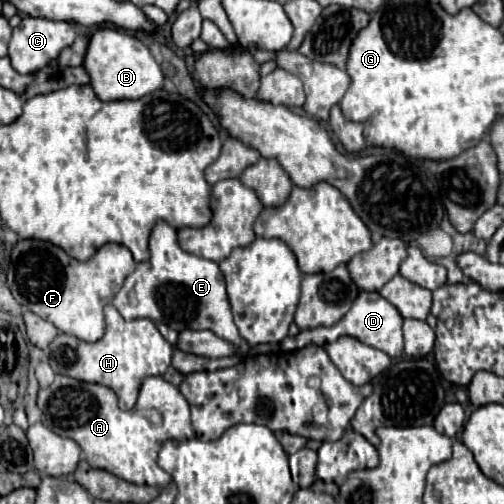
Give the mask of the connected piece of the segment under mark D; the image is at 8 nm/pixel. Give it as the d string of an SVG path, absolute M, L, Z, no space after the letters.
M361 291L359 297L355 299L353 307L349 309L349 313L345 313L345 317L331 327L317 327L317 329L307 329L301 331L295 337L285 337L285 341L279 345L283 351L297 351L303 349L305 345L325 345L329 341L335 341L337 337L349 335L359 339L365 345L371 345L375 349L385 351L389 357L401 357L403 355L403 335L401 335L401 325L403 325L403 317L399 315L399 311L387 301L383 299L379 293L371 293L371 291Z

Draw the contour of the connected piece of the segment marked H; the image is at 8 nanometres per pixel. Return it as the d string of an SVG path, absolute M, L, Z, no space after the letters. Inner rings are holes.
M113 305L105 307L105 323L105 335L95 343L85 343L73 335L59 333L49 345L49 361L55 373L69 375L85 383L105 385L115 391L121 409L133 409L141 381L151 375L163 375L171 365L173 345L157 331L151 319L125 321Z

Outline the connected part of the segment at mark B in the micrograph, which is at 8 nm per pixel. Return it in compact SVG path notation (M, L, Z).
M97 29L89 39L83 67L89 73L91 87L95 89L101 101L137 99L151 91L161 89L163 85L163 71L155 57L151 55L149 47L143 45L137 37L129 35L127 31Z

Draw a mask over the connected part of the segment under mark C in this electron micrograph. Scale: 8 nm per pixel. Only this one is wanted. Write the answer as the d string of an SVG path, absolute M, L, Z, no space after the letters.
M25 15L21 25L13 29L13 35L11 35L11 41L9 41L11 65L21 75L35 73L35 71L43 69L49 61L57 59L61 49L69 47L75 41L75 37L77 37L77 31L75 31L73 23L69 23L69 21L49 21L49 19Z

